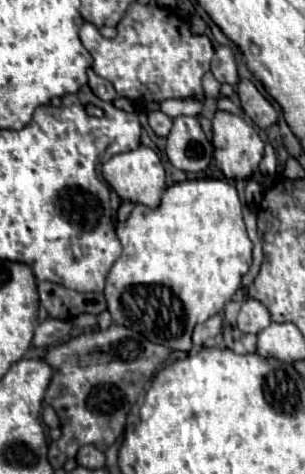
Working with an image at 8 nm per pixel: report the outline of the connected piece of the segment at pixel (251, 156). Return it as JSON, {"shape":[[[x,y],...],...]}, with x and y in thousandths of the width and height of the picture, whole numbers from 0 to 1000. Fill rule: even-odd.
{"shape":[[[708,234],[695,268],[702,268],[695,302],[708,314],[702,331],[708,331],[715,357],[734,365],[734,373],[754,382],[826,378],[833,365],[846,365],[846,348],[866,331],[866,297],[839,281],[839,272],[820,259],[807,259],[787,243],[767,243],[748,234]]]}

